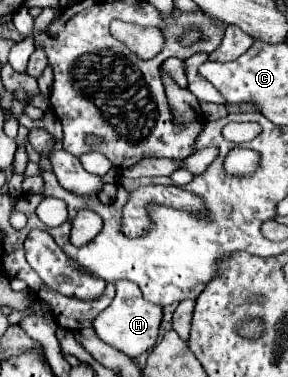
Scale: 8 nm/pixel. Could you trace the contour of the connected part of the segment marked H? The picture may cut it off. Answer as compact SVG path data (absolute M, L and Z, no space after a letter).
M117 281L117 295L111 303L111 309L105 309L95 321L93 321L93 329L99 335L99 339L107 345L113 345L115 349L119 349L121 353L125 353L127 357L135 359L141 353L153 349L153 345L157 343L159 337L159 327L161 327L161 319L163 319L163 307L149 303L143 299L139 287L131 281Z

